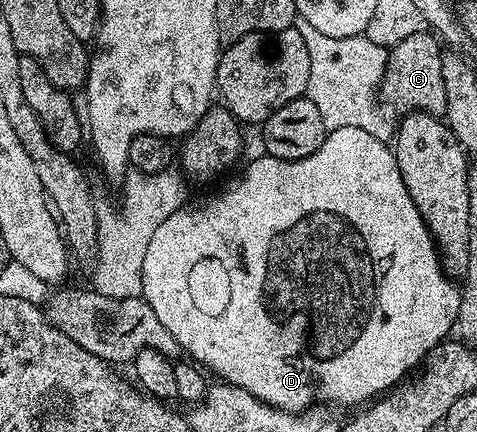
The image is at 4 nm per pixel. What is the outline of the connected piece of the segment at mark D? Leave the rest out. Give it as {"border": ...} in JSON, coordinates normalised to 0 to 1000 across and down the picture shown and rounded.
{"border":[[[717,294],[683,306],[681,329],[669,350],[635,368],[595,373],[558,359],[524,370],[514,384],[505,410],[493,412],[465,447],[451,449],[430,477],[390,470],[333,516],[300,600],[296,685],[317,720],[325,720],[333,748],[358,766],[367,794],[375,794],[390,819],[398,817],[407,826],[398,829],[415,847],[428,850],[440,866],[457,863],[465,884],[501,896],[581,947],[629,956],[635,947],[681,933],[673,928],[755,940],[822,903],[889,838],[922,789],[943,778],[966,708],[966,669],[950,662],[956,657],[929,630],[908,546],[887,516],[870,470],[862,470],[853,433],[845,433],[830,352],[784,313],[746,294]]]}

